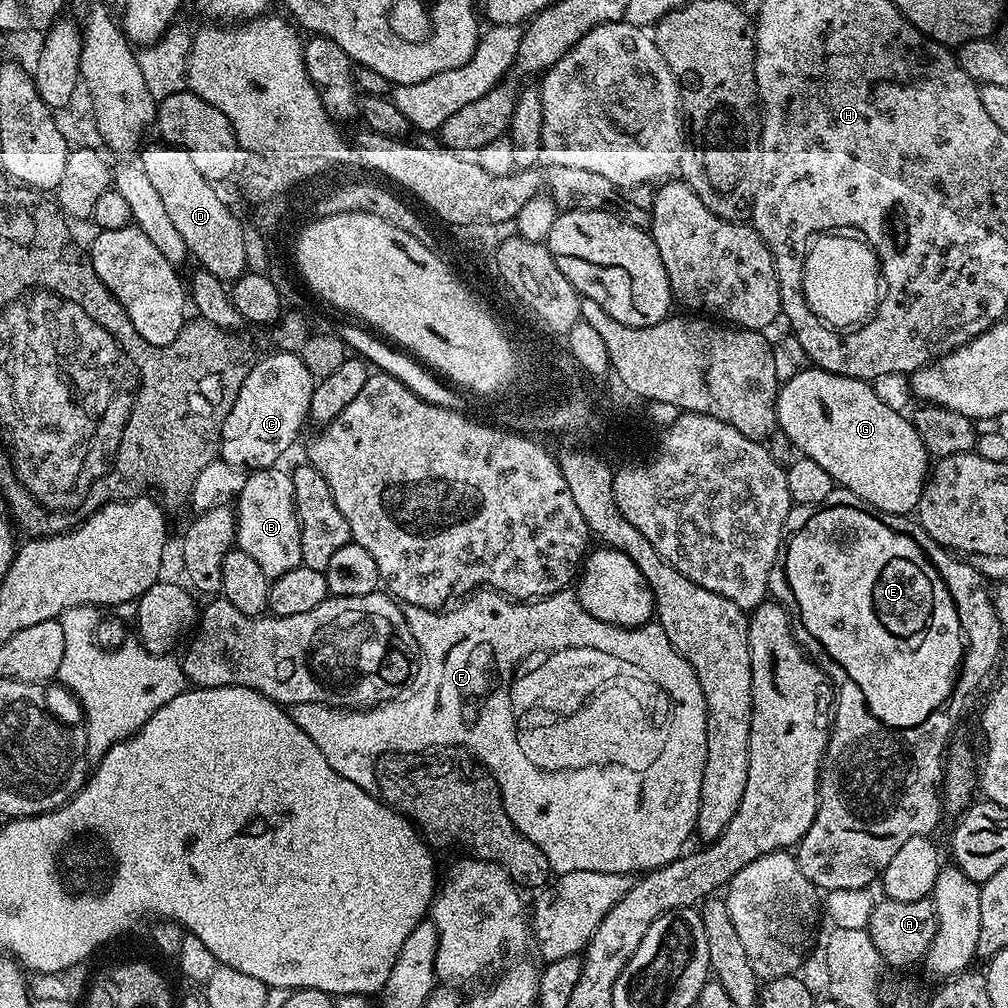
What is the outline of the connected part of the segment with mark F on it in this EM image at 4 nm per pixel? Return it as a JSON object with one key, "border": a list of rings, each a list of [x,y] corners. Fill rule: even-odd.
{"border":[[[477,590],[467,598],[461,599],[455,606],[449,607],[447,610],[433,610],[430,608],[419,608],[413,604],[404,608],[404,617],[410,626],[410,634],[414,634],[416,644],[420,647],[420,655],[418,657],[418,667],[416,670],[416,678],[410,685],[410,690],[396,697],[394,700],[388,700],[385,704],[379,704],[367,710],[353,710],[351,708],[331,708],[329,704],[315,704],[314,702],[306,702],[305,704],[291,705],[290,715],[292,720],[306,734],[310,734],[310,742],[314,742],[314,746],[318,746],[318,750],[322,750],[322,758],[326,758],[326,762],[330,762],[330,766],[334,766],[334,770],[338,774],[342,774],[342,778],[350,778],[350,782],[354,782],[354,786],[362,786],[362,790],[375,793],[376,787],[376,761],[381,756],[389,752],[426,752],[435,749],[437,746],[455,746],[465,748],[467,752],[472,753],[498,782],[500,793],[502,794],[502,802],[506,806],[506,814],[510,818],[510,822],[516,827],[516,830],[526,838],[530,838],[530,842],[534,842],[534,846],[538,846],[538,850],[542,850],[542,854],[546,854],[546,862],[550,862],[553,873],[573,872],[574,870],[598,870],[599,872],[613,872],[614,874],[643,874],[653,872],[655,868],[666,866],[670,862],[674,862],[685,851],[684,843],[688,839],[693,839],[696,830],[696,819],[698,818],[698,806],[700,805],[700,795],[702,794],[702,774],[706,766],[706,718],[708,717],[708,707],[706,706],[706,698],[702,694],[702,686],[698,682],[698,678],[694,674],[694,670],[690,666],[690,662],[686,662],[678,654],[678,650],[670,642],[670,638],[666,638],[666,630],[662,630],[662,626],[658,622],[649,622],[643,624],[641,628],[619,628],[613,624],[606,622],[598,622],[598,618],[594,618],[590,614],[586,614],[586,610],[582,610],[580,601],[576,599],[575,591],[565,590],[556,592],[553,596],[546,596],[542,600],[530,600],[527,602],[517,602],[509,597],[503,596],[500,592],[491,590]],[[606,654],[614,658],[616,662],[616,670],[612,670],[610,678],[616,678],[614,684],[618,686],[630,686],[630,688],[638,688],[638,692],[646,692],[650,690],[652,700],[642,704],[648,708],[656,706],[656,698],[660,694],[668,690],[672,690],[672,712],[654,712],[654,714],[614,714],[614,712],[606,712]],[[604,764],[625,764],[628,768],[604,768]]]}

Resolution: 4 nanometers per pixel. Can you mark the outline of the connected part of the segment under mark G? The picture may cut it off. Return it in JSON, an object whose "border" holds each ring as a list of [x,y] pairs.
{"border":[[[809,366],[799,369],[792,378],[779,385],[776,394],[776,422],[779,431],[784,432],[786,438],[792,443],[793,449],[795,449],[799,455],[809,456],[814,462],[818,462],[818,466],[822,466],[822,470],[826,470],[826,474],[830,474],[830,478],[839,485],[839,487],[845,488],[848,492],[858,494],[858,498],[870,502],[870,506],[874,506],[883,512],[889,512],[895,516],[912,514],[919,509],[920,495],[924,489],[924,481],[927,480],[930,475],[930,457],[926,446],[922,446],[922,438],[918,438],[918,430],[912,425],[911,419],[909,419],[907,415],[903,416],[898,409],[891,408],[872,388],[875,387],[873,387],[869,381],[839,376],[833,372],[827,372],[824,368]]]}

